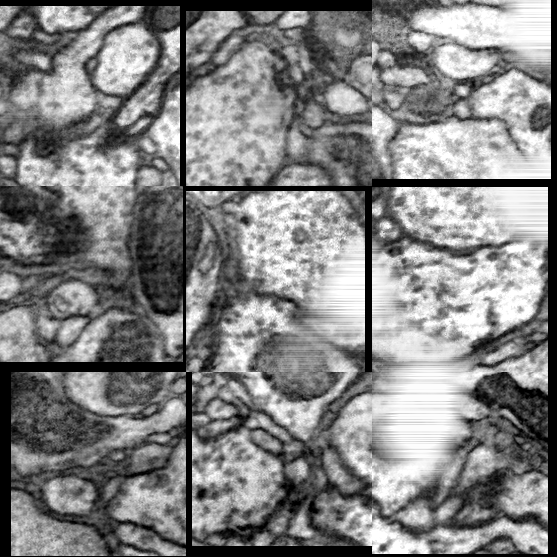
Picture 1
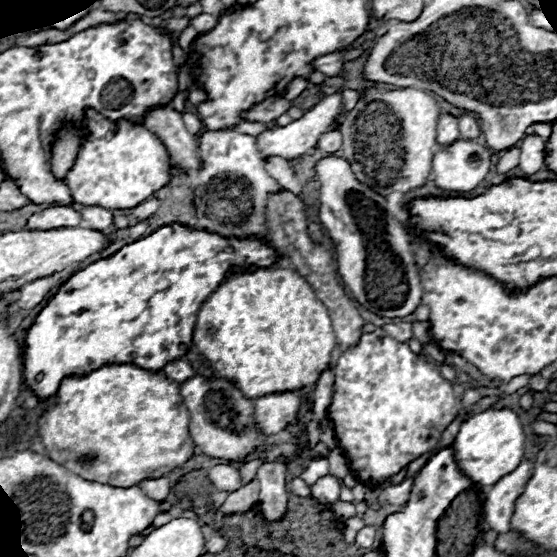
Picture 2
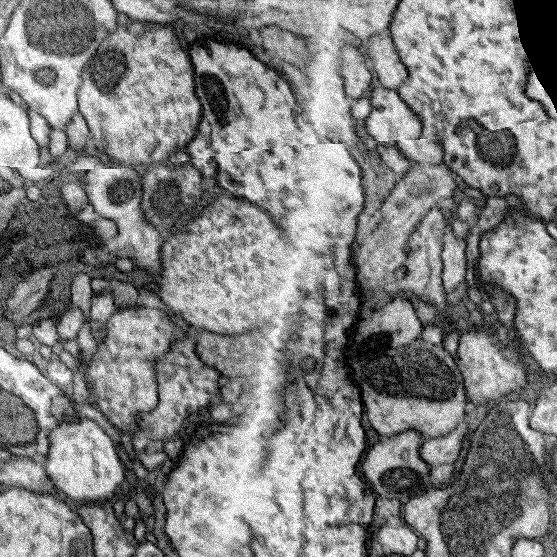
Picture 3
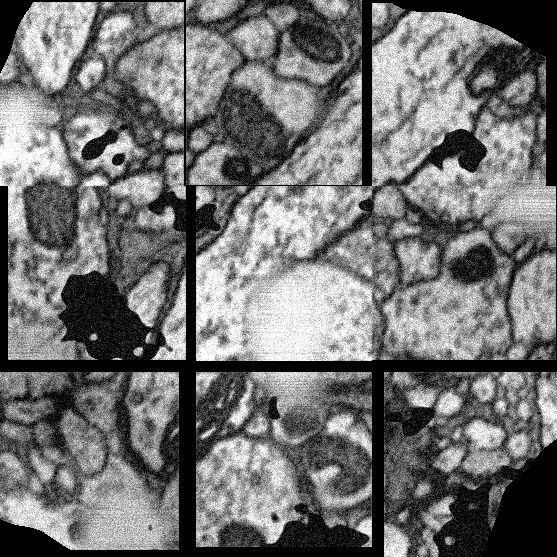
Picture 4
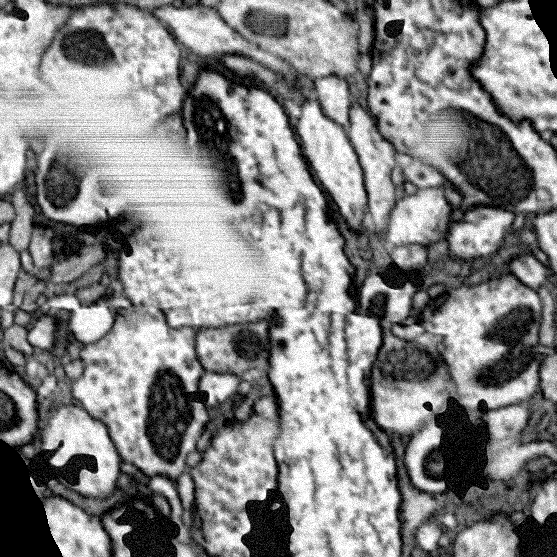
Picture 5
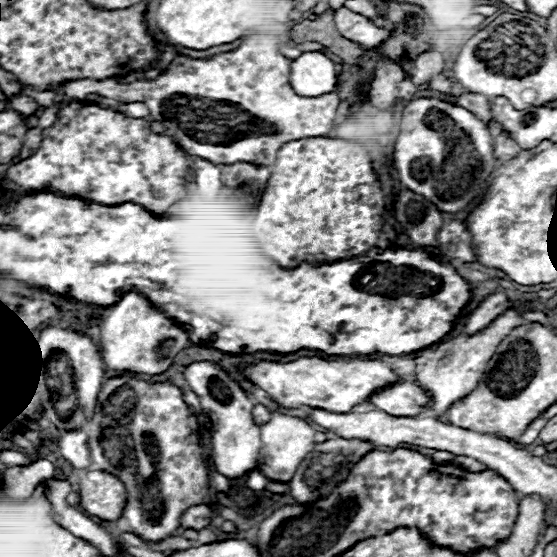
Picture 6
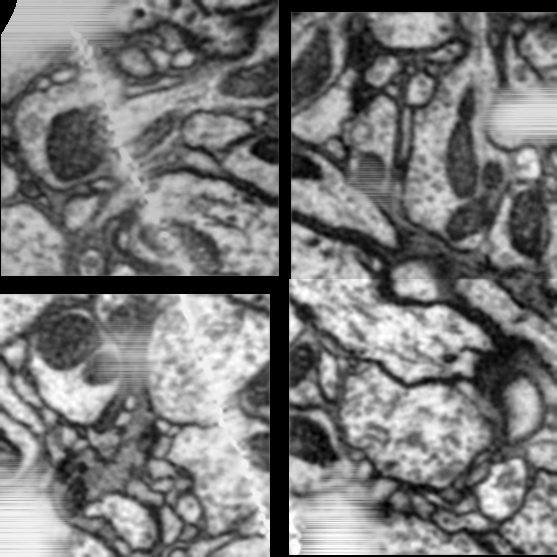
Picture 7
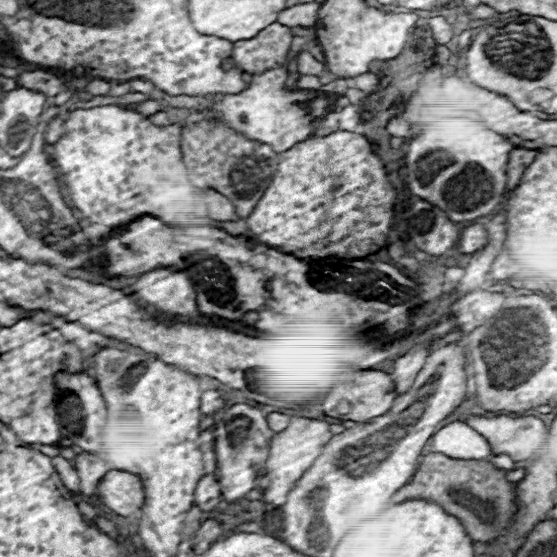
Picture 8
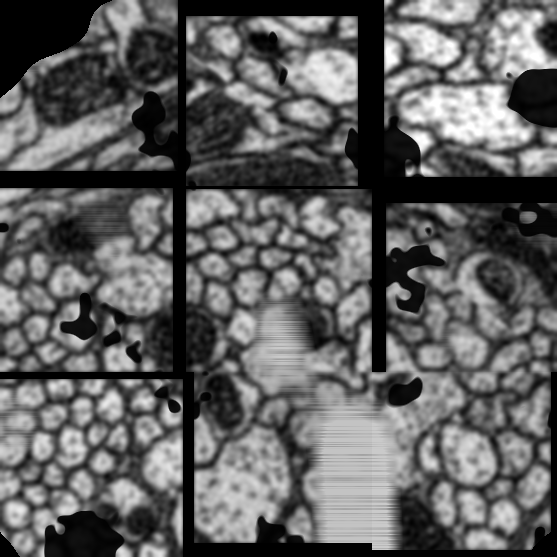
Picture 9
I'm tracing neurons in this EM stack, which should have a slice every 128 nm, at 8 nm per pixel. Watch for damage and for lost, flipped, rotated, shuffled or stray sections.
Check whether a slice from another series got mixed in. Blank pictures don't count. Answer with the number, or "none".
9

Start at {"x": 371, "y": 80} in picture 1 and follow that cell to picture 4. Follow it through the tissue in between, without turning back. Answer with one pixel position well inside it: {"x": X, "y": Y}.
{"x": 342, "y": 468}

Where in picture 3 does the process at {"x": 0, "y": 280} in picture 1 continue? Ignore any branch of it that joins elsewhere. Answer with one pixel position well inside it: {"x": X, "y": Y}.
{"x": 402, "y": 539}

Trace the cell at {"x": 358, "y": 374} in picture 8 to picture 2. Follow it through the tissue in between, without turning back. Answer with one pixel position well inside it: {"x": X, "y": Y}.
{"x": 55, "y": 216}

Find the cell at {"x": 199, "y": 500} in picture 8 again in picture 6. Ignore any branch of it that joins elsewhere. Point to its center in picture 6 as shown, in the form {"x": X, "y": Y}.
{"x": 201, "y": 517}

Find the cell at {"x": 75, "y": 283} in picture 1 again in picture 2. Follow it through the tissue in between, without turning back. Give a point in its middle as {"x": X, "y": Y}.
{"x": 460, "y": 166}

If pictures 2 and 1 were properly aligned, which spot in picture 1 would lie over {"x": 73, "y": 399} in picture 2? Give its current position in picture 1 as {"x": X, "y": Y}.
{"x": 505, "y": 240}

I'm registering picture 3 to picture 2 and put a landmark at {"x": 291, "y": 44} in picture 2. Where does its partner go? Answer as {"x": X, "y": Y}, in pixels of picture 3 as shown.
{"x": 523, "y": 307}

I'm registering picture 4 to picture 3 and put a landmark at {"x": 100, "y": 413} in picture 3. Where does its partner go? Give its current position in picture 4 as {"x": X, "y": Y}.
{"x": 501, "y": 301}

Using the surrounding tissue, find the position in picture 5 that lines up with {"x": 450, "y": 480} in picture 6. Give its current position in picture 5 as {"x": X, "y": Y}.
{"x": 392, "y": 45}

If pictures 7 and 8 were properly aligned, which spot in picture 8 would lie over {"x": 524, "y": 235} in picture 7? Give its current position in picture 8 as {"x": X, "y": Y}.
{"x": 65, "y": 390}

